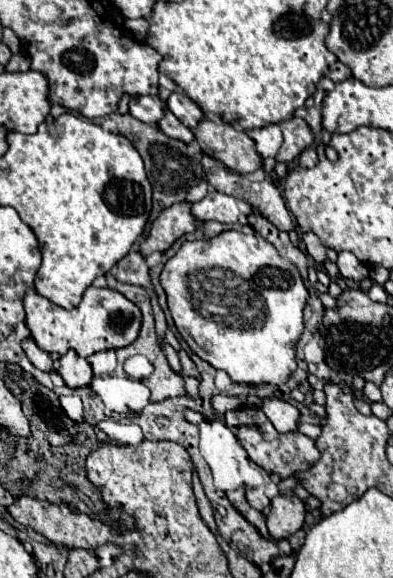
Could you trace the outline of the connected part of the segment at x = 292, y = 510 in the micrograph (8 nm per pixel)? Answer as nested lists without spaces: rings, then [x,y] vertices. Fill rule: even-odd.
[[[283,493],[271,499],[267,529],[273,539],[287,539],[305,523],[305,503],[295,493]]]

